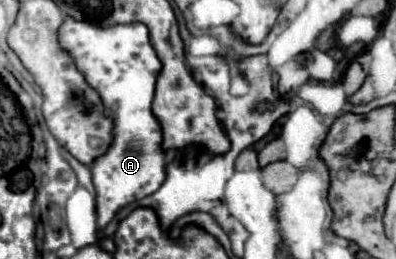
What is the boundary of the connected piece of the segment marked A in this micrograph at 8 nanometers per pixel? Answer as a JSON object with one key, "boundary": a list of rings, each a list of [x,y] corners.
{"boundary":[[[68,18],[60,28],[60,42],[62,42],[62,48],[66,48],[72,54],[72,58],[76,60],[76,66],[86,74],[86,82],[90,82],[90,86],[100,90],[104,106],[106,106],[106,114],[110,114],[114,118],[114,144],[92,166],[92,180],[94,180],[94,188],[96,188],[96,212],[98,212],[98,224],[100,224],[100,232],[102,232],[120,208],[152,194],[162,184],[162,178],[164,178],[162,130],[150,110],[152,98],[154,98],[156,76],[158,76],[162,64],[160,64],[154,48],[150,46],[148,28],[142,24],[102,28],[102,26],[96,26],[90,22],[74,22],[72,18]]]}

